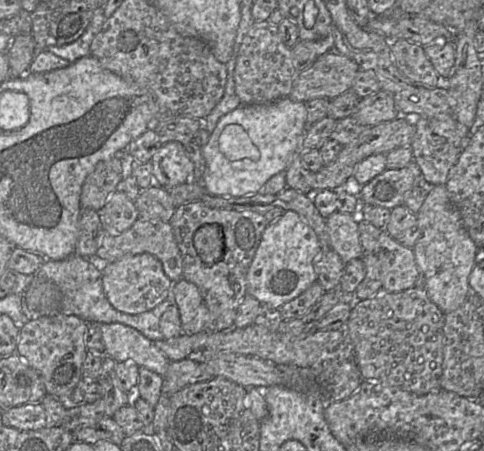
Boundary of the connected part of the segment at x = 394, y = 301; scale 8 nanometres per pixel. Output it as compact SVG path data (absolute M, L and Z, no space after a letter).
M413 287L402 292L380 289L373 297L355 301L347 322L346 334L353 349L363 380L379 381L421 396L437 392L440 387L444 347L444 313L428 297L424 289Z

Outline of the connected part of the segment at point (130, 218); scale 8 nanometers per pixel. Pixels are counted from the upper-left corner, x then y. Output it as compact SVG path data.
M121 189L113 192L100 213L103 230L110 234L128 230L139 218L133 201Z

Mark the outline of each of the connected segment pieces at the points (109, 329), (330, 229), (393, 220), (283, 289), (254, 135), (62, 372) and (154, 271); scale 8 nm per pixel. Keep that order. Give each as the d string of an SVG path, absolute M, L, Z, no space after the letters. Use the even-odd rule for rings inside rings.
M122 323L98 324L105 352L115 362L132 360L139 367L145 367L164 376L171 361L154 342L138 330Z
M334 212L325 219L329 244L341 260L347 264L353 259L361 259L364 250L359 238L359 218L357 215Z
M404 205L397 206L391 210L384 231L399 244L413 249L420 236L417 215Z
M285 211L276 222L268 224L262 233L260 244L247 272L247 294L257 299L262 305L280 309L317 281L316 261L320 254L321 245L314 230L298 213Z
M290 97L264 105L241 105L221 117L208 142L201 149L206 163L202 179L206 192L219 197L244 197L262 191L271 177L286 171L291 156L300 149L301 139L307 129L306 120L305 103L294 101ZM228 125L240 125L244 128L260 152L257 160L245 158L230 161L224 156L219 148L219 139Z
M52 314L31 319L19 332L17 354L42 376L47 394L57 397L66 409L76 406L70 400L70 395L82 379L87 328L87 321L78 316Z
M149 253L124 256L101 266L103 290L108 301L126 314L140 314L155 308L167 299L174 284L165 274L161 261Z

